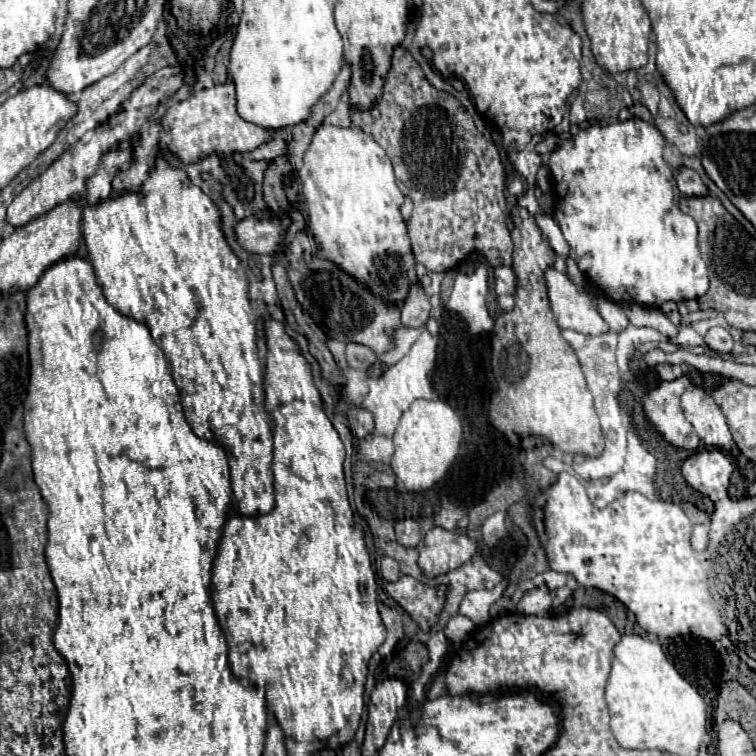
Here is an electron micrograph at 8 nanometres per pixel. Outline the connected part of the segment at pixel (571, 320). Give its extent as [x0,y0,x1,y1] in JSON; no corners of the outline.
[546,269,608,335]

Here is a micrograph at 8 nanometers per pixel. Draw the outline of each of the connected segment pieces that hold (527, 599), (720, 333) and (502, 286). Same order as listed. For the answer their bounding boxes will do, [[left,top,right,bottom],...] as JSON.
[[518,589,552,615],[704,327,734,353],[494,267,516,295]]

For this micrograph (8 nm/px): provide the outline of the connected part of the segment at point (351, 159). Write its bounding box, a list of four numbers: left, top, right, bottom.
[298,125,416,305]

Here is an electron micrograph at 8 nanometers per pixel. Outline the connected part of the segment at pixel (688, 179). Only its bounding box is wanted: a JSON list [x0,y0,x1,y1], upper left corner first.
[676,167,708,197]

